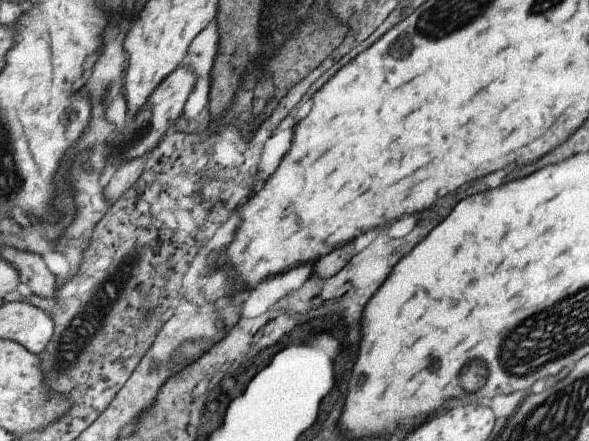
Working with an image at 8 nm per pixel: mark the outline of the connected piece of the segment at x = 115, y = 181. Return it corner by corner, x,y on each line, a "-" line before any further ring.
150,152
141,158
135,158
119,166
104,187
105,200
109,204
114,204
130,187
137,183
139,176
143,173
144,163
149,155

